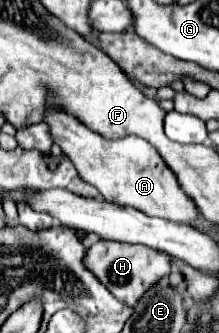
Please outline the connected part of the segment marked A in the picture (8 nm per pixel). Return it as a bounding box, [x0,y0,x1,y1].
[44,110,200,224]

